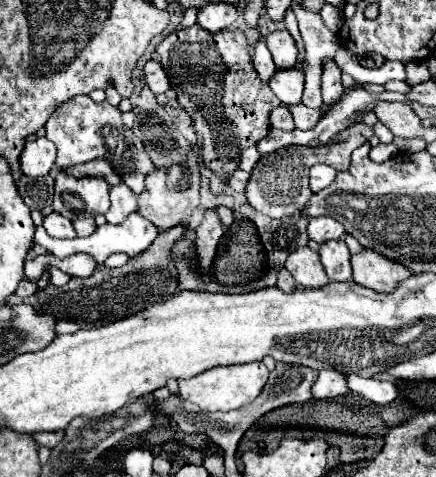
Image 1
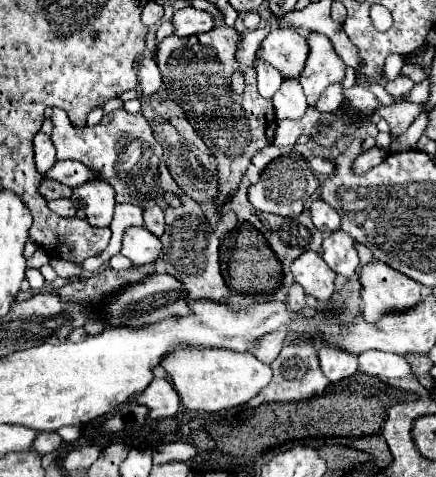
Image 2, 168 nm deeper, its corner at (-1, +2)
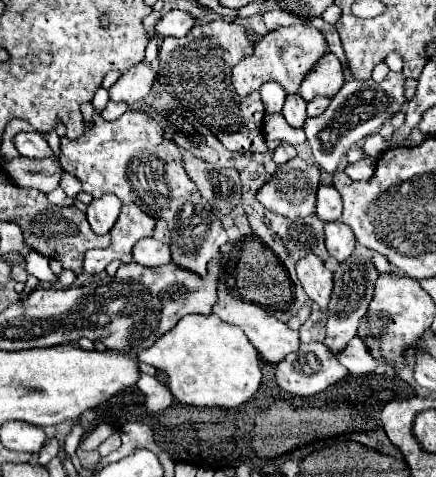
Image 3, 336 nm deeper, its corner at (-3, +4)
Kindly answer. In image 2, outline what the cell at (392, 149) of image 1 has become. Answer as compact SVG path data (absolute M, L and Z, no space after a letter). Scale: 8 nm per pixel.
M371 147L369 151L365 151L365 153L361 153L361 155L357 157L357 161L355 161L355 171L357 171L357 173L365 173L367 169L379 165L387 155L389 155L389 149Z

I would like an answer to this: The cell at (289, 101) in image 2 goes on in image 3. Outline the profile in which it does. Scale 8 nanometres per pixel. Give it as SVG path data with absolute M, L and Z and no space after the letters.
M287 95L285 107L283 107L283 117L291 127L303 127L307 113L305 113L307 101L301 95Z

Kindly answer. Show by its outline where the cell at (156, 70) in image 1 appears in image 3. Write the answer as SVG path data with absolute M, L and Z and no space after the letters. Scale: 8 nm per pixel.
M137 63L129 71L125 71L119 81L109 89L109 97L115 103L135 103L143 99L155 81L157 73L147 63Z

